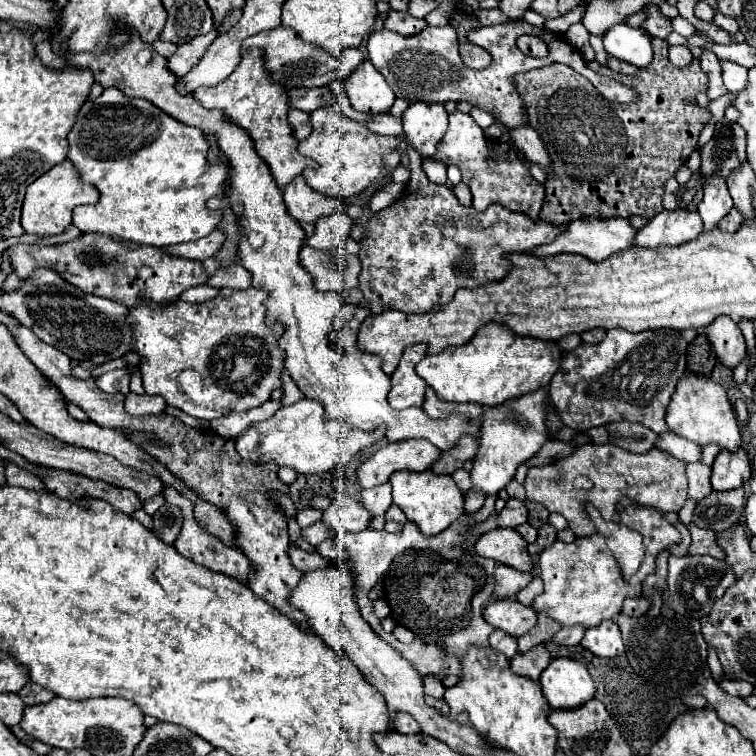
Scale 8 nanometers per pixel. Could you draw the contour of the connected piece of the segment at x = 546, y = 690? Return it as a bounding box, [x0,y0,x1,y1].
[539,657,595,709]

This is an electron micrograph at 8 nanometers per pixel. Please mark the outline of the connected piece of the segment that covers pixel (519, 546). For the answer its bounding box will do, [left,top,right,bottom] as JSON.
[475,529,533,571]

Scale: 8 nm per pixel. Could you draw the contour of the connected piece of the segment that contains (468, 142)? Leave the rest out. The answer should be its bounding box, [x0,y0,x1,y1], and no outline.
[433,111,545,219]

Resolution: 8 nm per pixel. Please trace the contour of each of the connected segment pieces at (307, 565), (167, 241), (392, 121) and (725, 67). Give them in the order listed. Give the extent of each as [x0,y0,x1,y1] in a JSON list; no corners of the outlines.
[[289,545,329,571],[69,89,227,247],[365,113,403,135],[721,61,747,93]]

